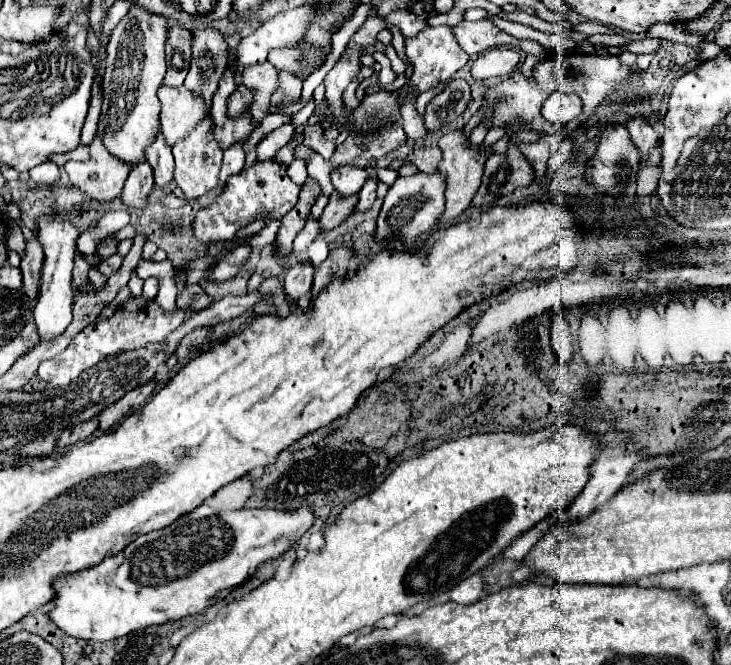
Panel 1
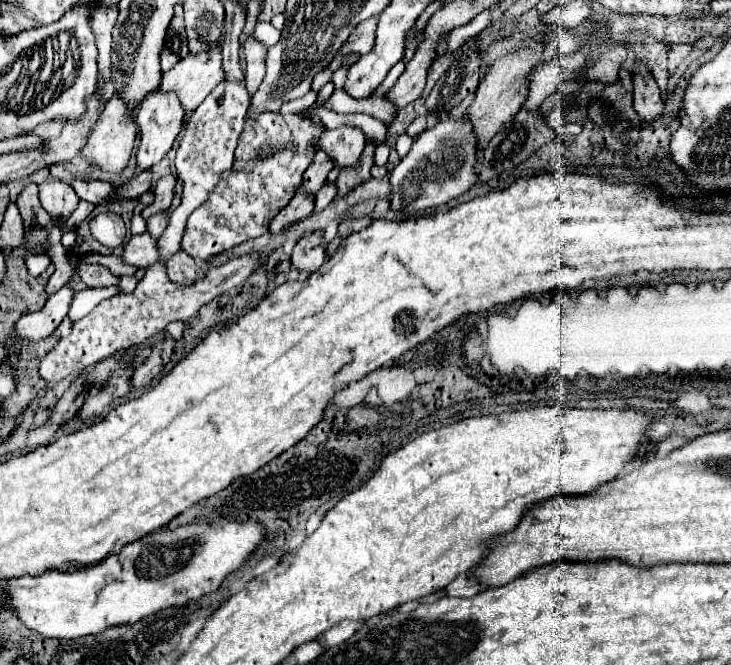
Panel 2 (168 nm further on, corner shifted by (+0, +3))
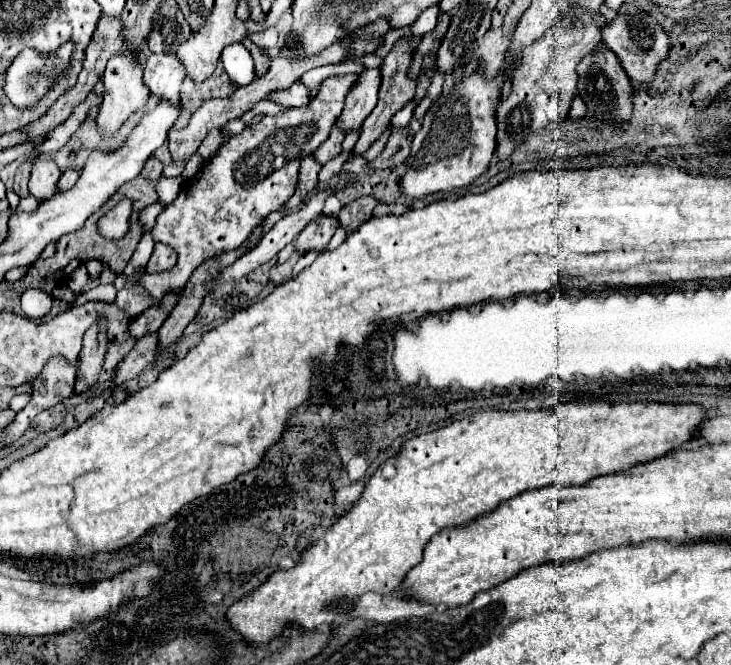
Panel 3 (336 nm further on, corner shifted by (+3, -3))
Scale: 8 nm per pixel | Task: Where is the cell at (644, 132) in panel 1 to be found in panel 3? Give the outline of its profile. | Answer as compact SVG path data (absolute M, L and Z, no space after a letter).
M621 5L617 17L603 25L603 43L613 49L613 53L621 59L621 65L625 67L627 75L631 77L633 85L647 85L655 77L655 69L661 59L669 53L669 35L663 31L663 27L655 21L655 17L647 11L643 11L639 5Z

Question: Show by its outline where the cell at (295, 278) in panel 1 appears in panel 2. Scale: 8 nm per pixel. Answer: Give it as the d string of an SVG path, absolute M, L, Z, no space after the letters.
M306 241L298 243L292 251L292 267L298 271L308 271L312 273L314 269L318 269L324 261L326 261L326 251L324 251L324 243L312 243L308 245Z

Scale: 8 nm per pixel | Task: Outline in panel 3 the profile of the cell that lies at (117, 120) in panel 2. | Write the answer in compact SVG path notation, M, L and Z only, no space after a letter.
M123 51L113 55L107 61L107 69L105 69L105 99L101 103L101 113L99 113L99 129L103 133L115 133L119 131L119 127L123 125L123 121L133 115L133 111L145 107L147 99L149 99L149 87L143 83L143 61L139 53L133 51Z

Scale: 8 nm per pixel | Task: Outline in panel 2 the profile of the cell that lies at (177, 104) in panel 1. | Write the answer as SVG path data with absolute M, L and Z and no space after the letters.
M220 49L184 57L176 67L162 73L162 93L176 93L186 115L190 115L216 85L224 81Z

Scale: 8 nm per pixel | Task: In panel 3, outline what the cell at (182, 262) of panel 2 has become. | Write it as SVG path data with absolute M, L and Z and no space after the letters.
M157 243L145 271L167 271L167 267L173 267L173 263L177 263L177 253L169 245Z

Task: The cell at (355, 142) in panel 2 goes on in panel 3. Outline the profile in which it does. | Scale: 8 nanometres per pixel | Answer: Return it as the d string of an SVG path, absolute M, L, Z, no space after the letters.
M365 69L345 97L345 109L339 117L341 129L347 133L363 125L365 117L377 105L377 91L381 85L381 69Z

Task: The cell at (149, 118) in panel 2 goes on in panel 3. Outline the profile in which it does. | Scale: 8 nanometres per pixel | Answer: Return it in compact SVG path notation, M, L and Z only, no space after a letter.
M153 53L145 61L143 79L151 93L155 93L159 99L163 99L165 95L169 95L169 99L177 99L177 95L181 93L181 83L185 79L185 67L173 53Z

